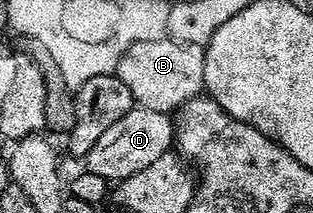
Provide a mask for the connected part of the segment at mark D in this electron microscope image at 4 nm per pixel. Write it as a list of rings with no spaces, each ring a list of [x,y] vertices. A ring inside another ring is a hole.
[[[138,105],[132,106],[121,121],[113,121],[105,133],[97,140],[97,145],[89,149],[85,156],[86,170],[97,173],[97,177],[105,177],[109,181],[118,181],[125,177],[133,177],[145,165],[157,161],[173,147],[173,119],[166,111],[154,111]]]

